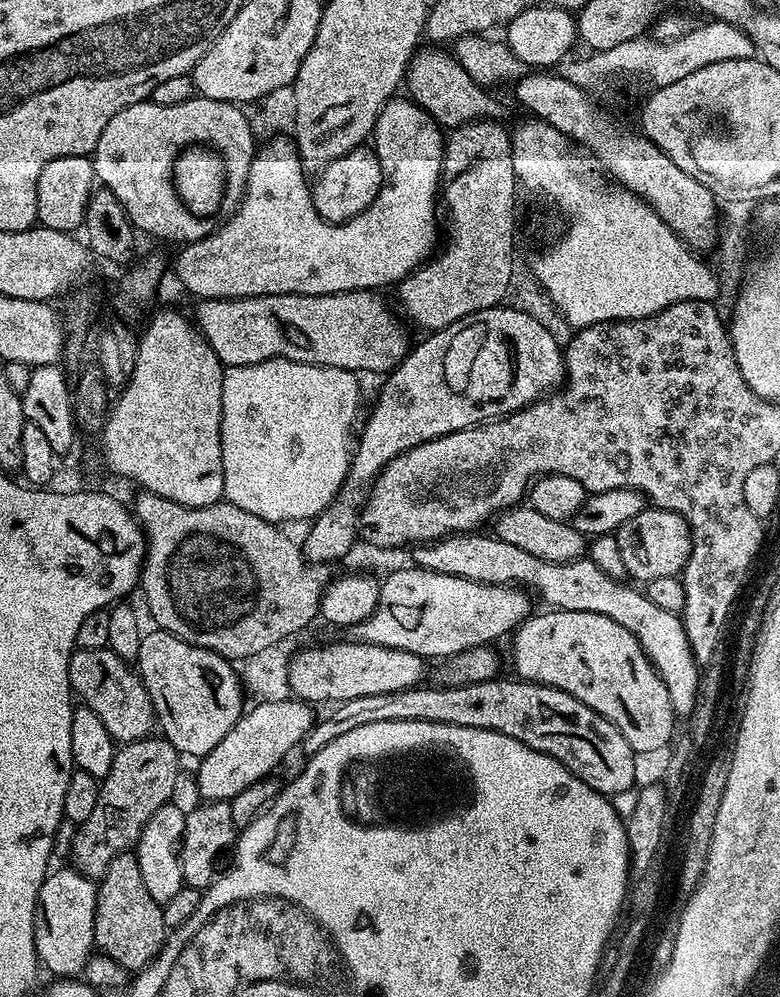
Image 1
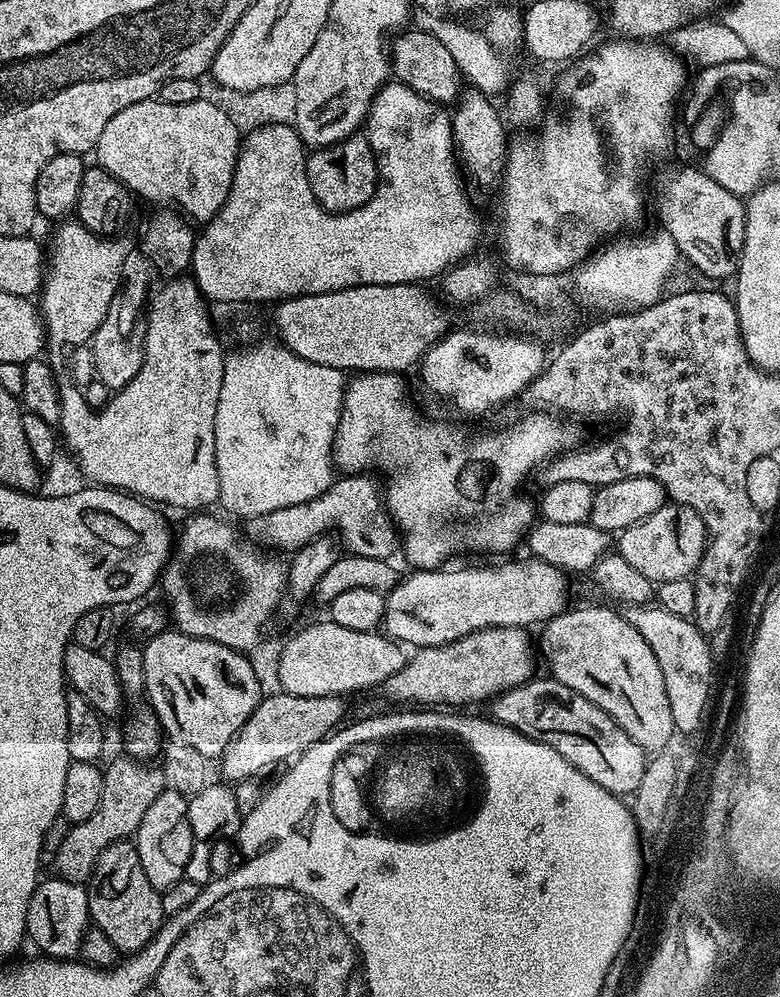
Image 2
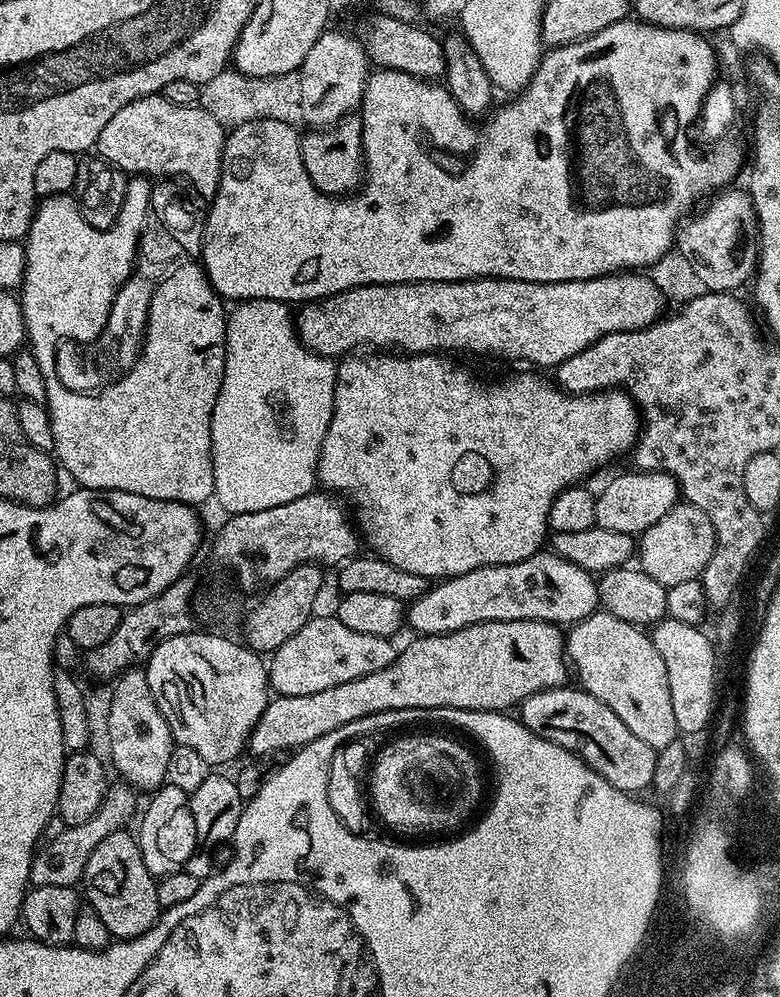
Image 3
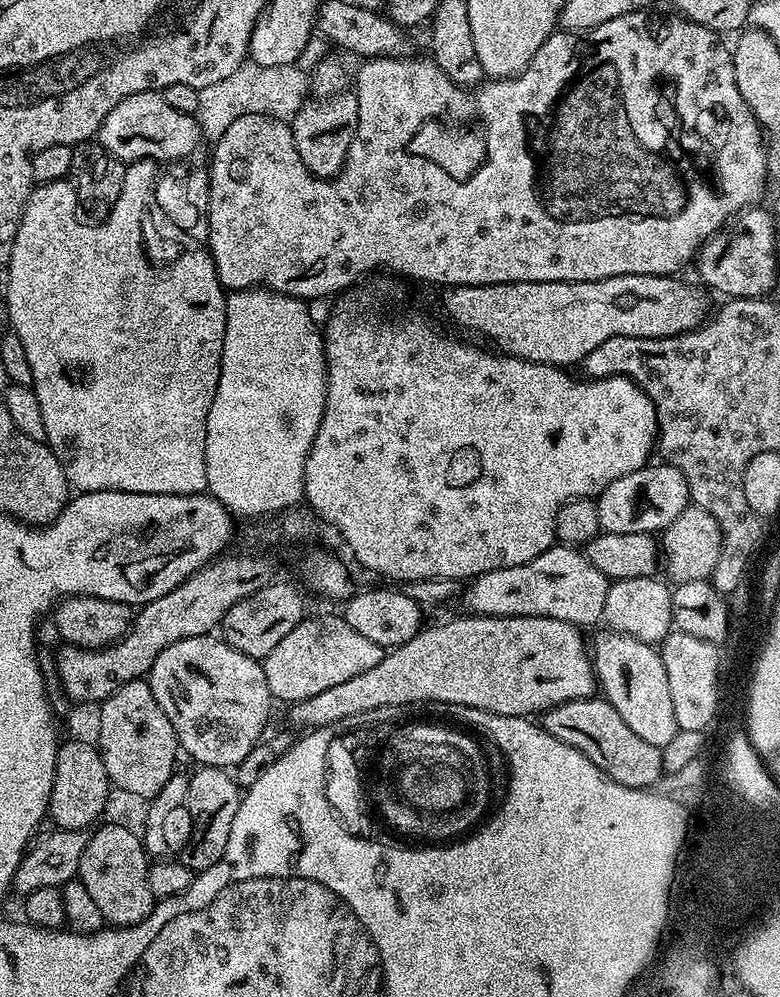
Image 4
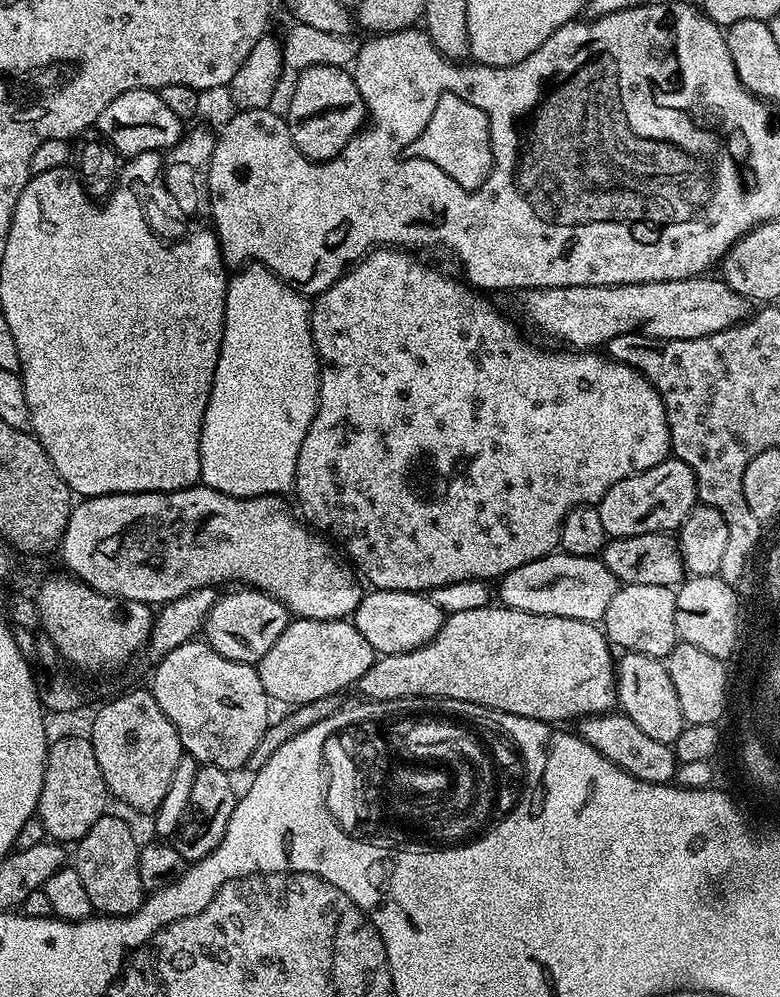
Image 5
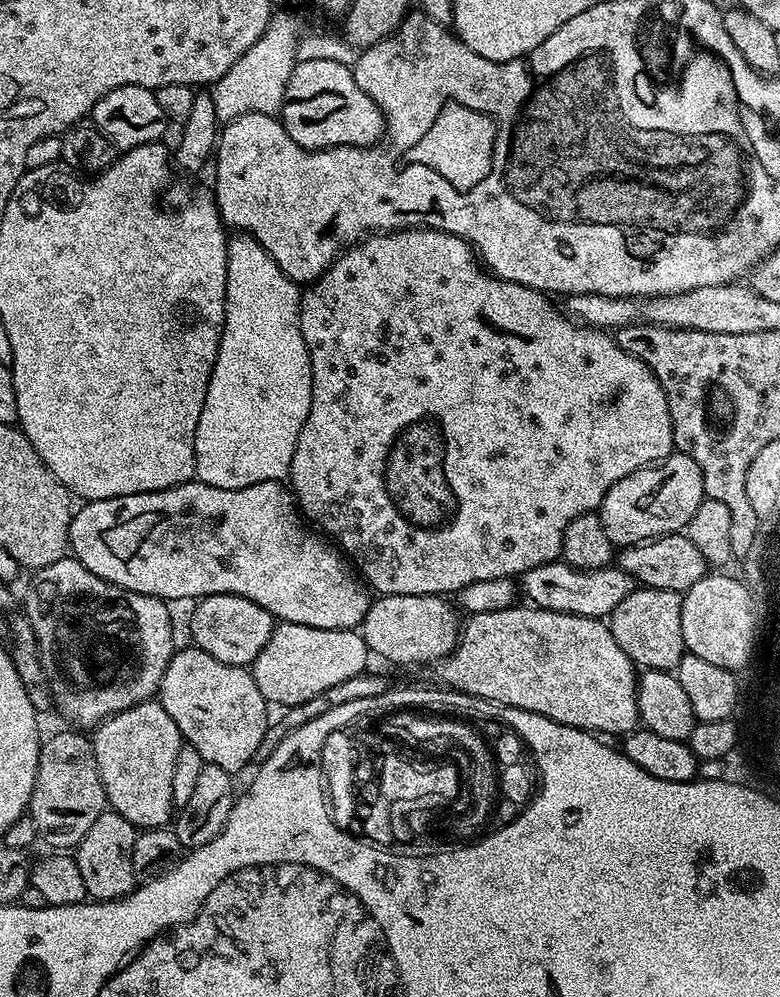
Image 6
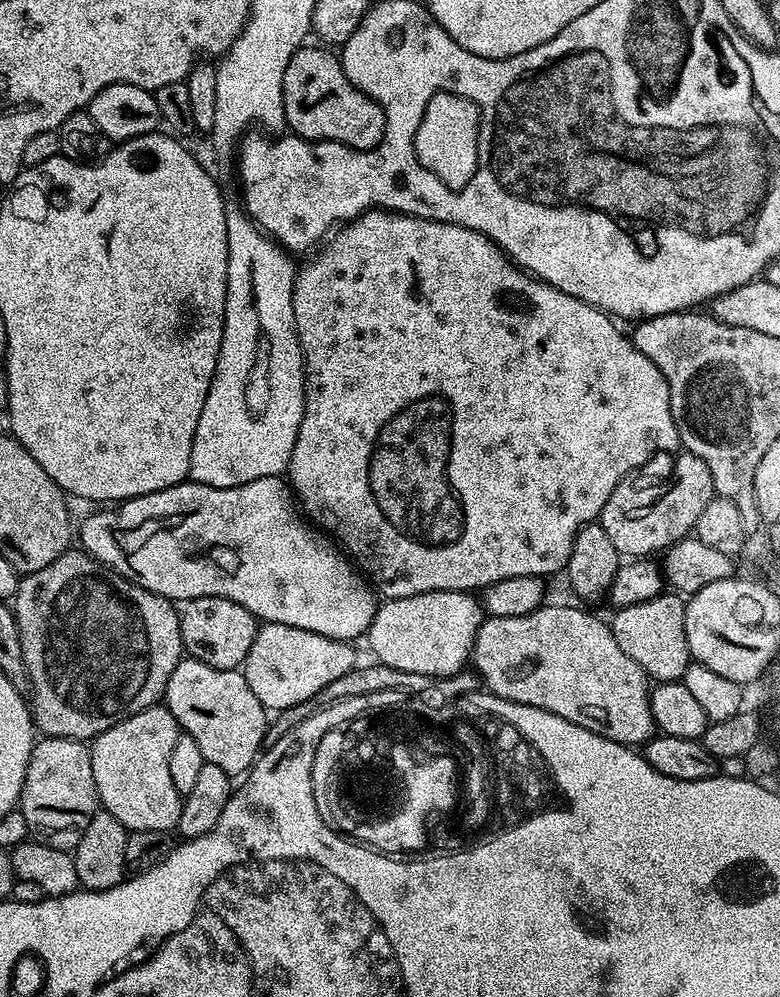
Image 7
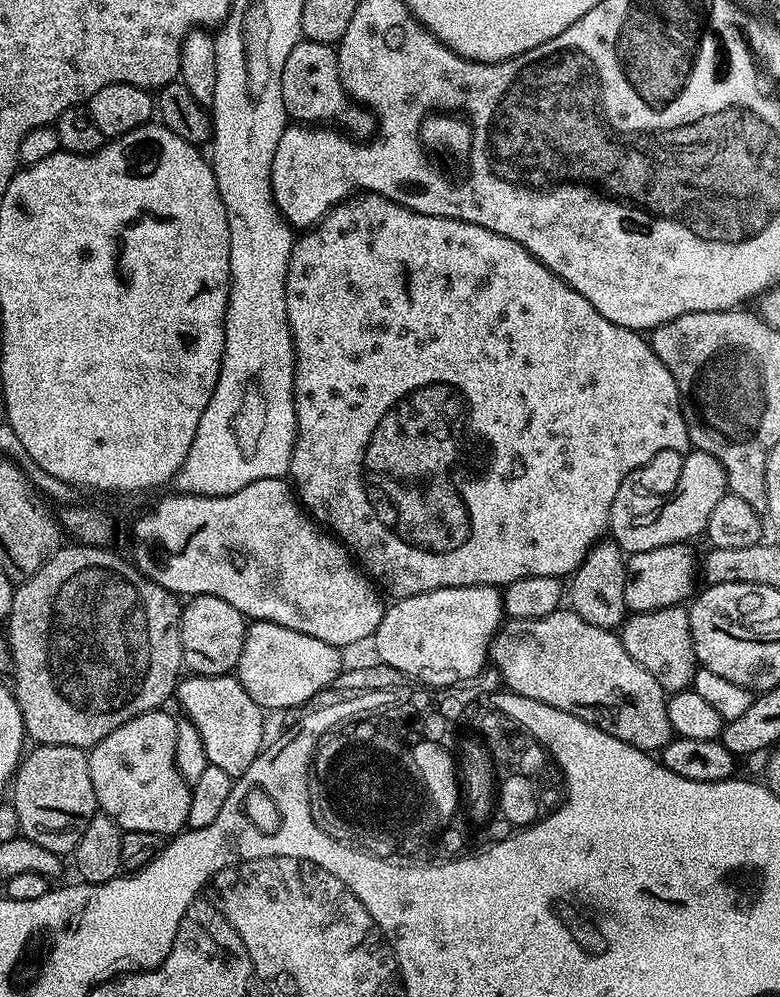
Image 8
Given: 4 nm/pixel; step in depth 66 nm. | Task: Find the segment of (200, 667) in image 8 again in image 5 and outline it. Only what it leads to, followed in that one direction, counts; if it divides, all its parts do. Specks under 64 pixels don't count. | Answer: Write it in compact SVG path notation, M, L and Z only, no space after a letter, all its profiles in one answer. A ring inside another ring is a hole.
M247 586L235 590L237 592L228 592L225 596L217 595L204 620L202 636L224 658L254 666L274 646L274 642L278 642L282 630L286 630L290 613L288 607L274 597L267 596L265 592L257 592Z

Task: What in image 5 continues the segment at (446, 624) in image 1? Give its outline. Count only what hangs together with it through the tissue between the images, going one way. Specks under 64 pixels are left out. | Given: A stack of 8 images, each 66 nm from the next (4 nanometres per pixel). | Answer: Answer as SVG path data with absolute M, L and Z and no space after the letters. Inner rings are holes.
M557 550L550 553L549 556L538 558L534 562L526 562L522 566L518 566L518 570L510 570L506 575L499 577L500 592L498 588L498 600L505 608L513 608L514 610L526 610L530 614L546 614L547 616L557 616L558 618L578 618L579 620L590 620L593 622L603 621L606 614L606 606L610 606L610 598L614 598L618 587L618 581L614 578L614 574L610 574L610 570L606 570L603 559L596 556L572 556L570 553Z

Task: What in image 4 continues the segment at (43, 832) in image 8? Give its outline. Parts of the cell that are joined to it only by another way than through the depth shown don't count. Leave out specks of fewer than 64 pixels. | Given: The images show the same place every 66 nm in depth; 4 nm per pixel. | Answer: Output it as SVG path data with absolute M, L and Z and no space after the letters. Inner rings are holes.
M71 738L65 741L65 744L63 741L56 750L54 786L50 790L48 816L56 823L53 825L57 829L78 832L91 829L101 819L99 816L103 814L104 807L108 804L110 781L97 745Z

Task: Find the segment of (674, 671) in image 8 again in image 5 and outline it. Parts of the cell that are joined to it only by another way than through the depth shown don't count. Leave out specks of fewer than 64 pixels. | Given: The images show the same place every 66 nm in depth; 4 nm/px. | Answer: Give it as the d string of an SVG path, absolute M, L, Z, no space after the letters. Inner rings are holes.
M620 584L602 621L605 636L617 649L646 654L655 660L664 660L678 642L674 610L676 594L666 586L634 586Z

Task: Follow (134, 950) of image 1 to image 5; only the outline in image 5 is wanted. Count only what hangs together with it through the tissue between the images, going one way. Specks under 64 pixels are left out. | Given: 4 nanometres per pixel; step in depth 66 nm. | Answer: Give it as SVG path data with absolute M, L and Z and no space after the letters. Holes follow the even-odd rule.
M102 815L98 818L98 822L94 822L94 826L90 826L90 830L86 830L86 834L78 841L75 848L74 867L78 878L82 878L82 887L90 897L93 909L106 916L128 916L132 912L137 912L146 899L146 893L142 886L142 877L138 875L138 854L141 845L136 844L136 836L132 833L131 826L120 816Z

